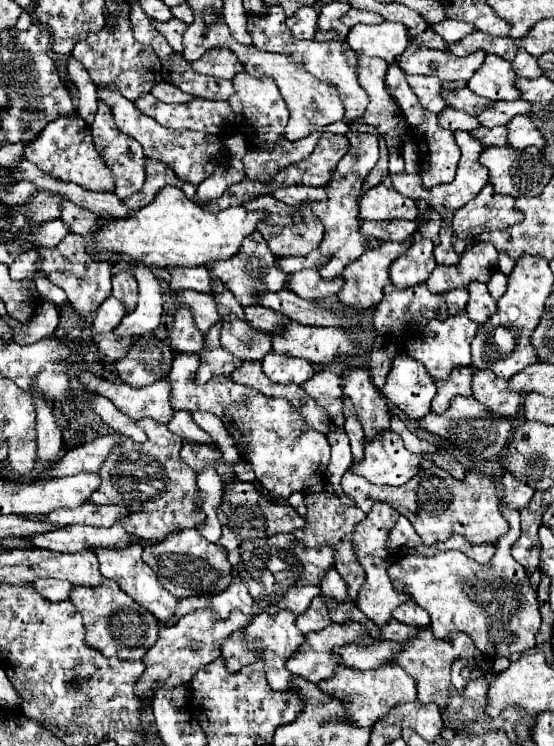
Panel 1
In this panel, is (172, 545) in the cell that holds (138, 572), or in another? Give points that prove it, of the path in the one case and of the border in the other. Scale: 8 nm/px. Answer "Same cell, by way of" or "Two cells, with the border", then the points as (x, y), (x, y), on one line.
Two cells, with the border (143, 544), (143, 562), (153, 570), (158, 579), (163, 580), (162, 585), (178, 599)

